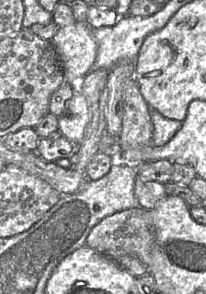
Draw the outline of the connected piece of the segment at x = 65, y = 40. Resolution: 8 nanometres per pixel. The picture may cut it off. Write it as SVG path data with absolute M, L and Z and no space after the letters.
M87 22L59 27L51 40L60 61L64 81L79 92L79 83L91 71L97 56L97 42Z

